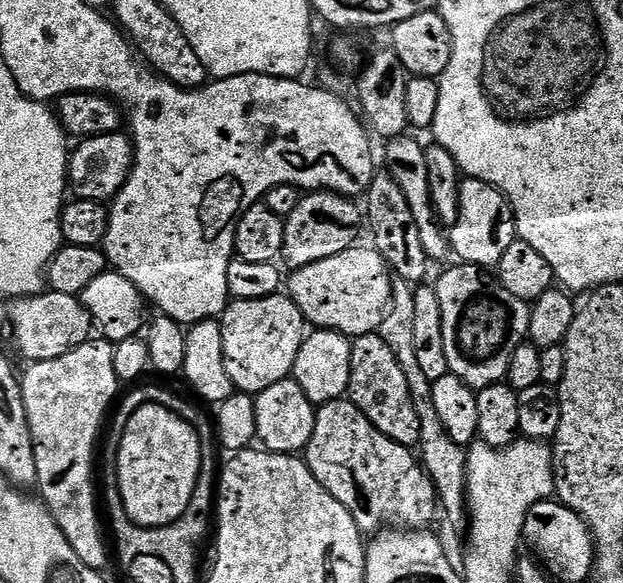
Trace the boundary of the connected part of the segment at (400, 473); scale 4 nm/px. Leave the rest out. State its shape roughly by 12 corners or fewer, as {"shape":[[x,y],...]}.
{"shape":[[351,401],[303,460],[362,535],[428,527],[435,484]]}

